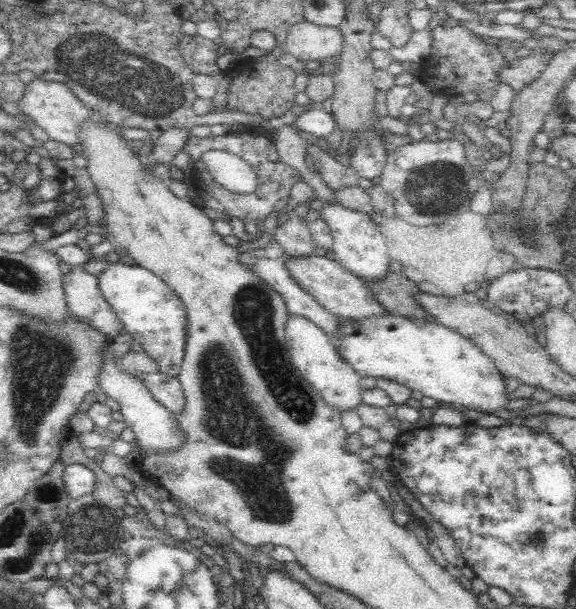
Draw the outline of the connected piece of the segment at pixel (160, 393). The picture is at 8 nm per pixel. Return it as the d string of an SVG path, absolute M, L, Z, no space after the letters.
M134 373L133 377L138 379L154 400L168 412L174 414L183 411L185 398L177 378L152 373Z

